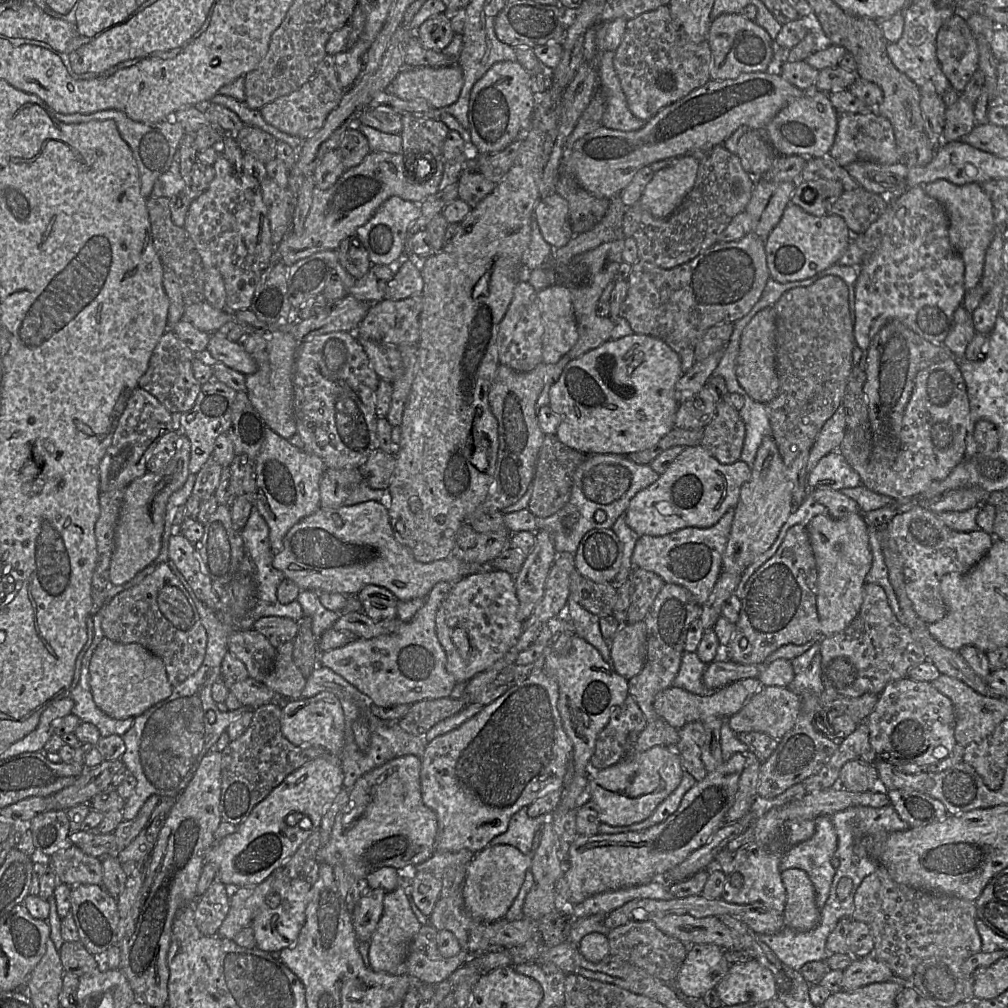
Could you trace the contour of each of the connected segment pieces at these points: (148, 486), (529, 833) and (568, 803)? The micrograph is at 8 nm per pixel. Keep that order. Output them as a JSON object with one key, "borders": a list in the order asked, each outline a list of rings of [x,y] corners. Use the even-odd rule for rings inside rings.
{"borders":[[[[179,430],[176,432],[179,432],[181,435],[177,441],[176,453],[175,453],[174,457],[172,458],[172,460],[170,461],[170,463],[168,464],[167,468],[160,473],[152,473],[152,472],[148,471],[142,477],[135,479],[124,489],[124,498],[123,498],[123,502],[121,505],[119,519],[118,519],[116,533],[115,533],[115,549],[114,549],[114,553],[113,553],[113,556],[111,559],[111,564],[110,564],[110,580],[111,580],[112,584],[114,584],[114,585],[123,585],[123,584],[127,583],[132,578],[134,578],[140,571],[142,571],[148,565],[153,563],[159,556],[161,546],[162,546],[162,537],[163,537],[164,528],[165,528],[165,514],[166,514],[167,503],[169,501],[170,496],[183,487],[183,485],[185,484],[185,482],[190,474],[189,462],[190,462],[190,456],[191,456],[191,442],[190,442],[189,438],[182,432],[182,430]]],[[[527,807],[521,808],[511,817],[506,832],[494,837],[488,846],[511,845],[521,853],[528,854],[532,848],[535,833],[548,821],[549,814],[535,818],[527,815]]],[[[577,635],[573,637],[567,655],[554,653],[550,644],[535,662],[539,664],[537,668],[541,668],[557,681],[557,709],[563,729],[573,746],[574,775],[570,784],[563,789],[558,806],[567,810],[577,810],[587,797],[591,775],[590,759],[597,736],[608,723],[612,708],[621,705],[629,695],[628,680],[618,675],[596,648]]]]}

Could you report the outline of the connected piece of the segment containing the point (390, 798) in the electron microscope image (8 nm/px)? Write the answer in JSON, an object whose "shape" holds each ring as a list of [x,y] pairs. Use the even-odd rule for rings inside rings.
{"shape":[[[415,755],[395,757],[364,773],[348,790],[349,800],[337,814],[329,840],[317,852],[317,863],[342,866],[357,879],[382,867],[404,868],[428,860],[435,852],[438,822],[436,814],[427,807],[420,792],[422,759]]]}

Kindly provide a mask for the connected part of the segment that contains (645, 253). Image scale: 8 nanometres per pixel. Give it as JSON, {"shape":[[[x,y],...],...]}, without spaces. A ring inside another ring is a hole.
{"shape":[[[716,145],[699,160],[696,181],[691,191],[678,208],[665,218],[653,216],[638,202],[627,208],[623,217],[623,237],[631,237],[638,246],[638,258],[664,269],[685,264],[717,242],[719,235],[727,228],[732,219],[743,212],[751,198],[754,178],[742,167],[737,155],[723,145]]]}

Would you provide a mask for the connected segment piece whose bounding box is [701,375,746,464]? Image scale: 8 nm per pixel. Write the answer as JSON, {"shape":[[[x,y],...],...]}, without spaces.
{"shape":[[[711,375],[707,381],[716,401],[712,420],[704,427],[701,445],[722,464],[740,460],[746,427],[739,410],[731,403],[723,377]]]}

